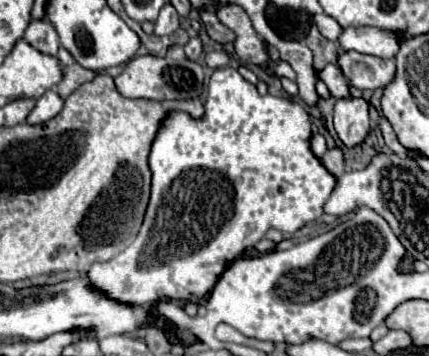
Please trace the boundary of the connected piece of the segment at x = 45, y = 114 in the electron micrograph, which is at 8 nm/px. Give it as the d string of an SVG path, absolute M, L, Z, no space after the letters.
M50 89L50 91L46 91L46 93L36 101L36 107L30 111L30 115L28 115L26 121L28 121L30 125L44 123L44 121L56 117L56 115L62 111L62 105L64 105L62 97L60 97L56 91Z

